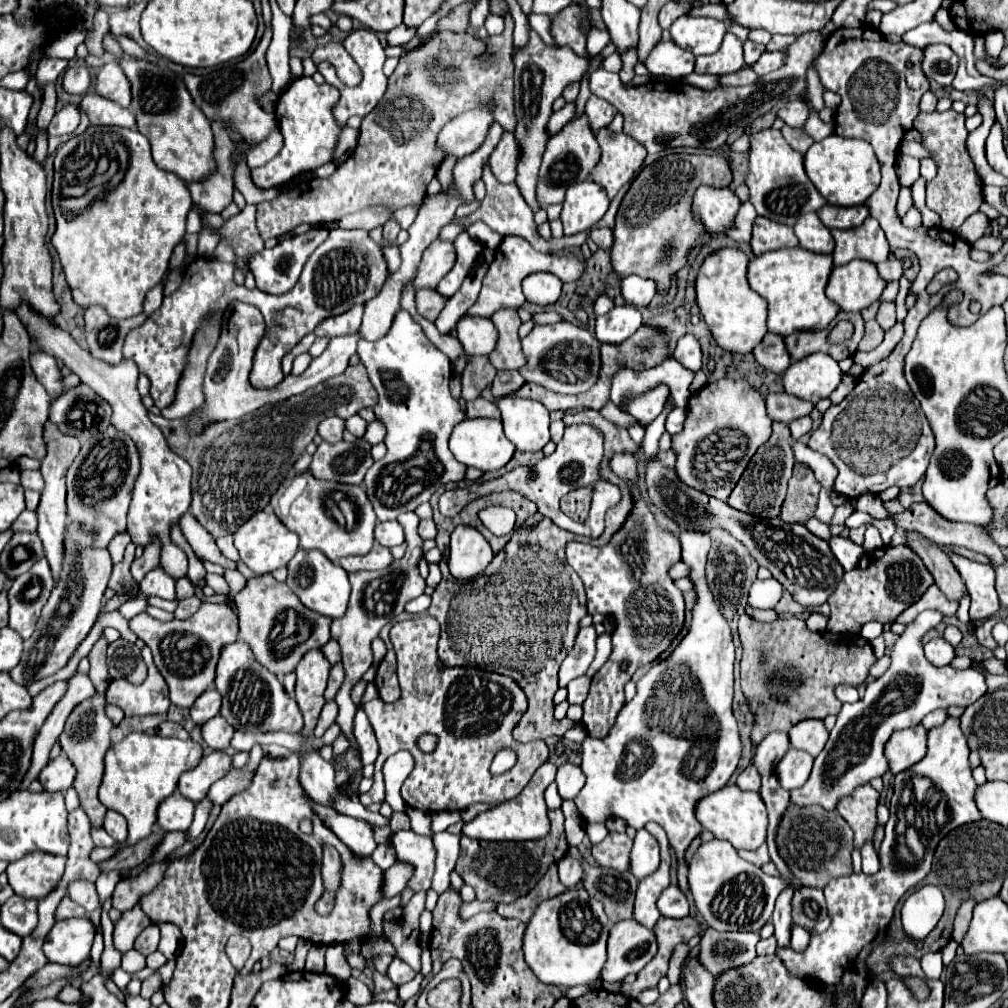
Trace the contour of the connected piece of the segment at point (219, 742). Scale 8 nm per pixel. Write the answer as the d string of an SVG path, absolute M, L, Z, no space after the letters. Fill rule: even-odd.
M216 715L214 719L202 725L202 737L210 749L218 749L218 751L228 749L232 735L234 735L232 725L228 725L228 721L224 721L224 717L220 715Z

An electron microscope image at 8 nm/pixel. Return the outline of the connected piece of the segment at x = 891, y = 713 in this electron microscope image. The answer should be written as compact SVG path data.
M928 610L920 613L904 633L898 637L892 649L892 665L888 671L866 685L866 693L858 703L842 705L838 721L830 731L830 739L824 751L814 759L810 779L804 787L794 789L790 801L804 805L822 805L824 809L836 809L840 797L850 795L856 787L868 783L874 777L882 777L888 771L884 757L884 745L896 729L918 725L930 711L948 709L950 705L968 707L986 693L984 675L976 669L956 671L952 667L934 667L926 661L922 651L922 637L934 625L943 621L944 615Z

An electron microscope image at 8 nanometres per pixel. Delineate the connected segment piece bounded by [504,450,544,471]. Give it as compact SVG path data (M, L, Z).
M516 450L511 461L504 467L506 467L508 471L510 471L510 469L513 469L514 467L516 467L516 465L534 465L542 458L544 458L542 451L530 453Z

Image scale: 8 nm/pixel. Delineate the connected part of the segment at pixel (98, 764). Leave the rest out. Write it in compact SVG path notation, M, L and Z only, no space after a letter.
M118 593L118 595L114 595L110 601L106 601L106 605L104 605L104 613L100 613L100 617L98 617L98 621L96 621L96 625L92 627L92 631L88 633L88 637L80 643L80 647L76 649L76 653L74 653L74 657L68 661L68 665L64 667L64 669L60 669L56 675L52 675L52 677L46 677L46 679L42 679L42 681L36 681L36 683L32 683L30 687L28 687L28 691L32 693L32 697L36 697L44 687L48 687L48 685L52 685L52 683L56 683L56 681L66 681L74 671L76 671L76 667L78 667L78 661L82 659L82 657L86 657L88 653L88 657L90 657L90 679L92 679L92 683L94 683L94 687L96 687L96 693L88 699L88 701L82 701L80 705L76 705L76 709L68 715L68 721L66 721L66 725L64 725L64 731L62 731L62 735L58 737L58 743L60 743L60 747L62 747L62 751L66 753L66 757L72 761L72 765L76 767L76 777L74 777L74 783L72 783L72 787L76 789L76 793L78 793L78 799L80 799L80 805L82 805L82 809L86 811L86 815L88 815L88 819L90 819L90 825L92 827L102 827L102 823L104 823L104 813L106 813L106 807L104 805L100 805L100 801L98 801L98 787L100 787L100 781L102 781L102 775L104 775L104 755L106 755L106 751L110 749L110 745L112 745L112 741L110 741L110 731L112 731L112 721L106 717L106 689L108 689L108 685L110 685L110 675L108 675L108 667L106 667L106 647L108 647L108 641L106 641L106 637L102 635L98 635L100 631L102 631L102 627L114 627L114 629L118 629L120 633L122 633L122 637L131 643L134 643L138 639L132 631L130 631L130 627L128 627L128 619L124 619L120 613L118 613L118 609L120 609L120 605L124 605L128 601L128 593Z

